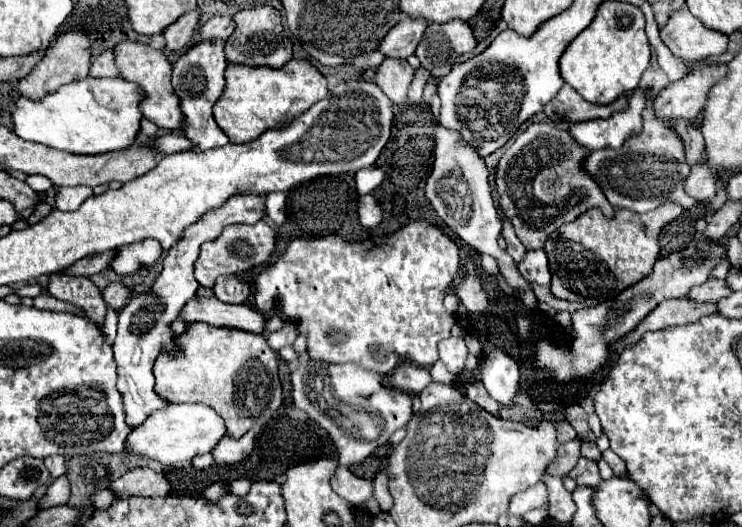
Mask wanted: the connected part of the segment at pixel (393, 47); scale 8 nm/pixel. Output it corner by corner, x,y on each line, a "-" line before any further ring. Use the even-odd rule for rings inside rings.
402,18
390,32
384,36
378,50
388,58
408,58
414,54
428,22
426,20
414,20
414,18

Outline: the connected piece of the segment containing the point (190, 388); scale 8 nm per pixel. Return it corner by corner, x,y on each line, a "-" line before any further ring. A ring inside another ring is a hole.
194,322
174,342
178,346
178,354
160,352
154,364
156,392
168,404
200,402
214,408
222,416
226,424
226,434
230,438
240,438
252,426
264,426
282,404
282,386
278,380
278,354
266,344
262,334
252,334
238,328
216,328
210,324

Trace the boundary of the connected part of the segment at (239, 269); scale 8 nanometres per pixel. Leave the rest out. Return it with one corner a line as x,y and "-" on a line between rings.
264,220
256,222
254,226
248,226
248,224
226,226
216,240
202,244
200,256
196,260
196,280
202,286
212,288
214,280
218,276
224,276
224,274
242,274
244,270
250,270
250,268
266,262
266,258
274,250
274,242
276,242
276,232

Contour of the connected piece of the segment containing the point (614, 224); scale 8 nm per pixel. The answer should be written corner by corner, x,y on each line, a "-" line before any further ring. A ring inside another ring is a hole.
662,204
646,214
616,210
612,218
602,216
600,208
586,210
574,222
558,228
544,244
552,272
552,294
582,306
596,306
614,298
652,270
660,256
658,236
664,224
678,218
682,212
678,204
-
590,252
596,256
590,256

